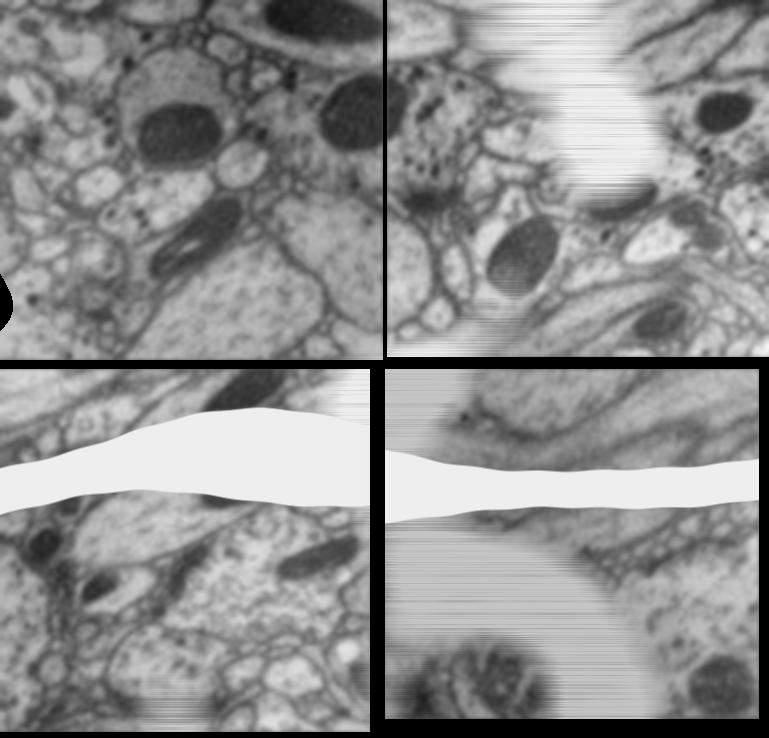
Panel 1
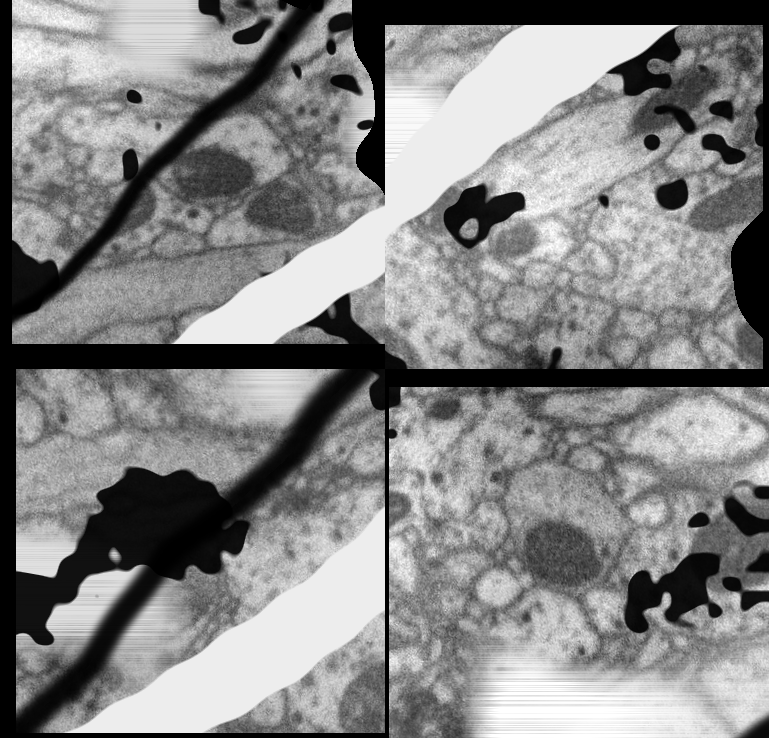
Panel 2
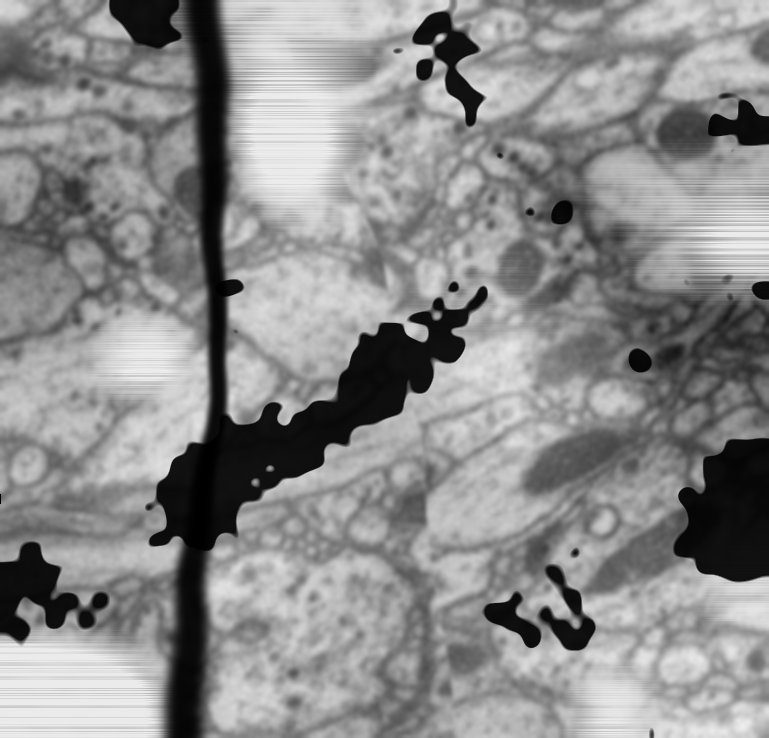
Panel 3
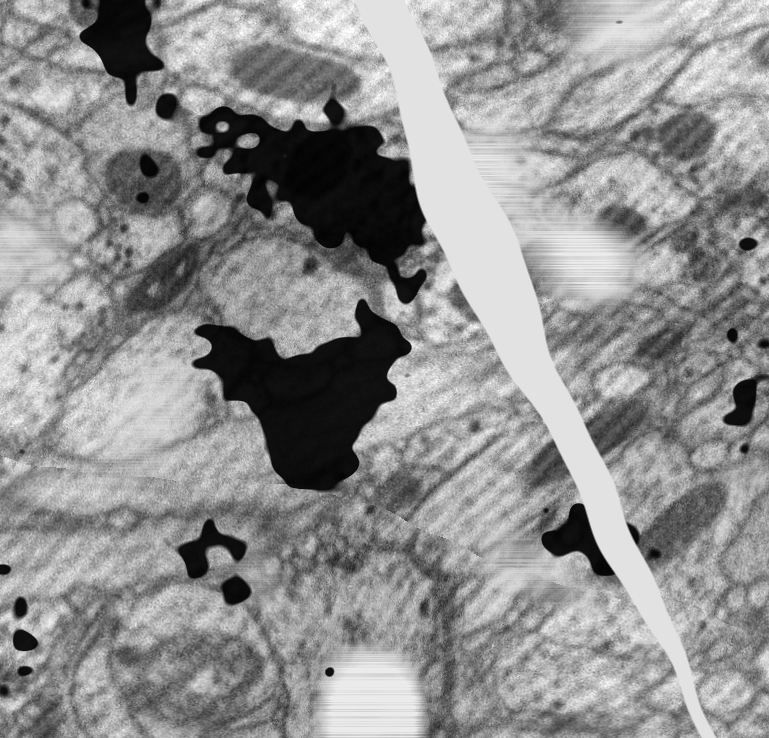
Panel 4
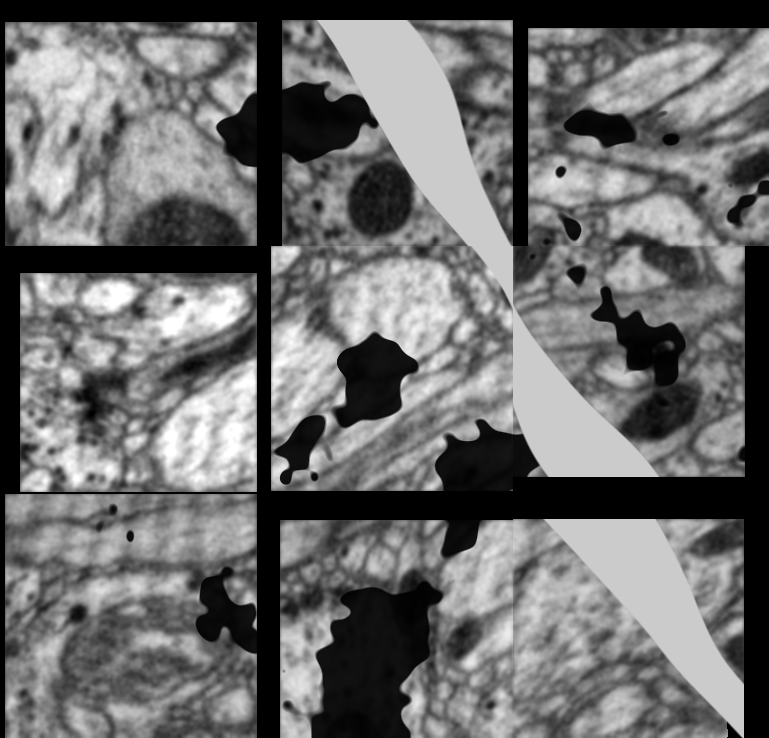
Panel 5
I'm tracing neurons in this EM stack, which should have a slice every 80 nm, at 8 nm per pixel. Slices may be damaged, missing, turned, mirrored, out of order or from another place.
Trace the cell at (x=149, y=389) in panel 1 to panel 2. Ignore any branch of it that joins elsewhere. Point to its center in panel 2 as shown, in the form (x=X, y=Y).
(x=454, y=69)

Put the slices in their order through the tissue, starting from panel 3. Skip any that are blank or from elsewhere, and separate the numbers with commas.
3, 4, 1, 5, 2

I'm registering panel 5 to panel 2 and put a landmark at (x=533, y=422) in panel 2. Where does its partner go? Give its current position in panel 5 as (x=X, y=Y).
(x=152, y=67)

